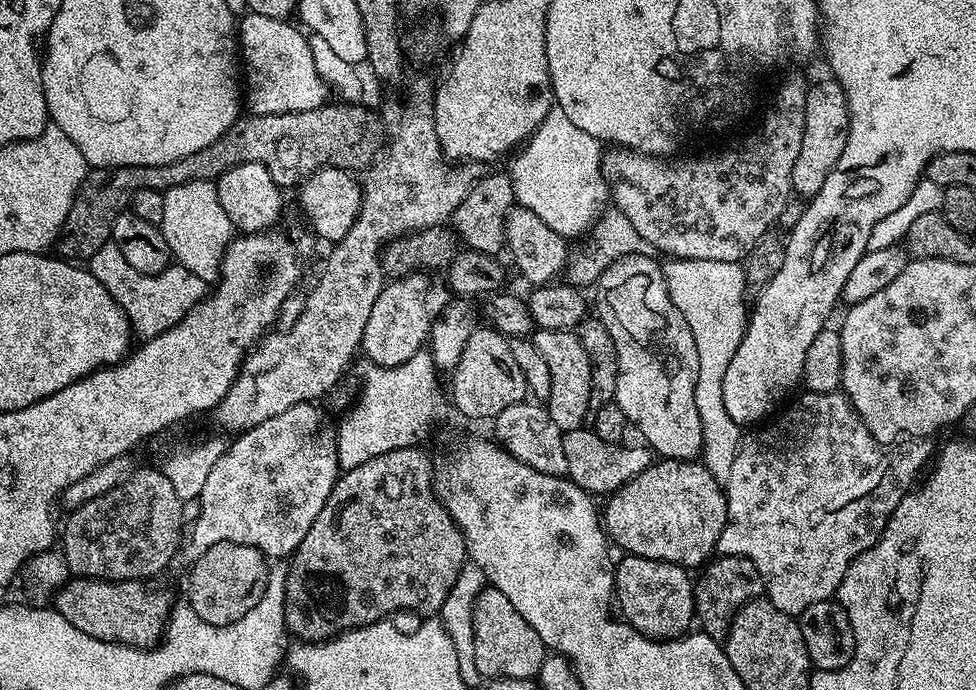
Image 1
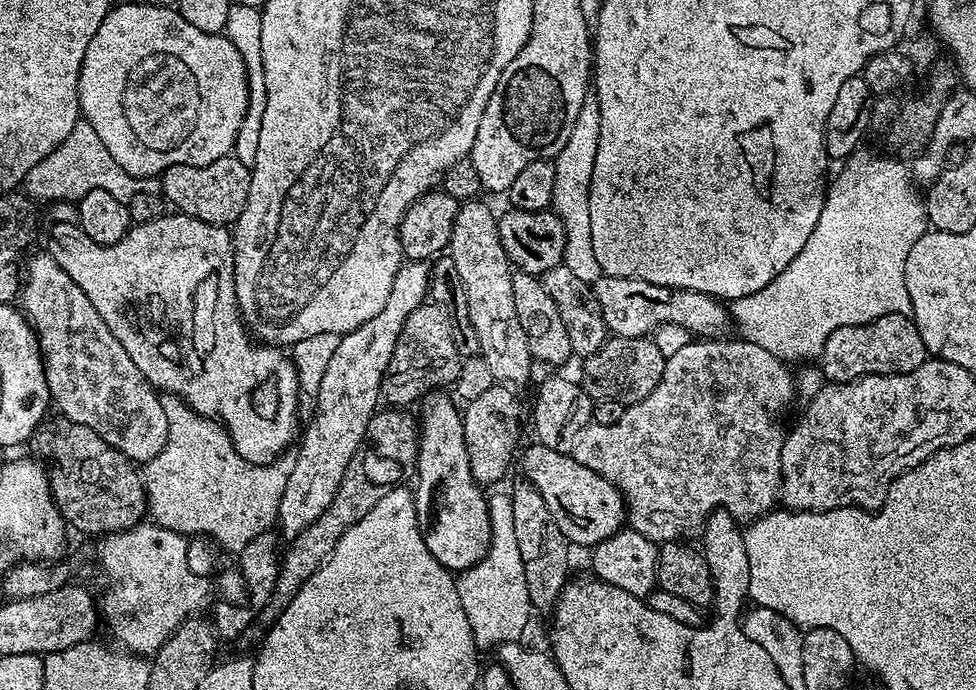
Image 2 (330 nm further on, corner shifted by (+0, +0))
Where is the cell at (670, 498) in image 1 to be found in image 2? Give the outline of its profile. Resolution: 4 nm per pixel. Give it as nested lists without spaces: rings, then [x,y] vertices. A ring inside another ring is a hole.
[[[532,442],[532,445],[524,452],[523,475],[535,486],[538,494],[542,494],[550,514],[554,514],[554,522],[558,522],[558,530],[562,530],[569,545],[588,544],[587,546],[595,546],[625,527],[624,496],[614,485],[606,482],[606,478],[602,478],[600,474],[594,474],[594,470],[590,470],[590,466],[582,466],[582,462],[578,462],[571,454],[550,450],[550,446]]]

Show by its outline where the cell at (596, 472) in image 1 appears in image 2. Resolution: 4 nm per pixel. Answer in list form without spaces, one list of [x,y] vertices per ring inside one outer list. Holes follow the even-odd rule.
[[[743,338],[735,339],[697,339],[695,342],[688,343],[678,354],[665,359],[662,379],[650,394],[646,394],[646,398],[642,398],[642,402],[627,405],[622,418],[618,418],[618,422],[610,426],[602,426],[595,422],[587,424],[582,434],[578,434],[578,439],[572,447],[570,454],[574,459],[582,462],[582,466],[590,466],[594,474],[606,478],[606,482],[614,485],[624,496],[626,520],[631,531],[642,534],[647,540],[655,540],[657,545],[668,544],[672,540],[688,542],[693,539],[691,536],[699,537],[708,516],[717,510],[728,512],[741,525],[747,526],[759,516],[773,511],[781,499],[782,446],[786,428],[785,425],[780,425],[780,412],[786,411],[791,406],[792,399],[794,401],[797,399],[794,372],[785,361],[770,354],[770,350],[762,350],[762,346],[754,346],[754,342]]]

